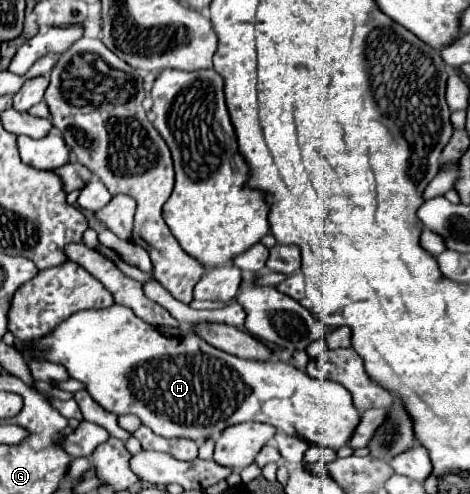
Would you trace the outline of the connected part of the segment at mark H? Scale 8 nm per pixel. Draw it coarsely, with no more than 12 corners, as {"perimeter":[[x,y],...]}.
{"perimeter":[[129,307],[33,345],[109,413],[201,443],[259,421],[349,445],[335,381],[165,337]]}

